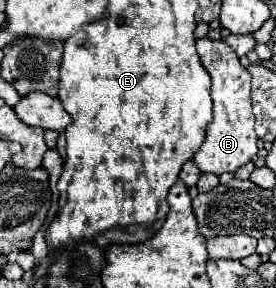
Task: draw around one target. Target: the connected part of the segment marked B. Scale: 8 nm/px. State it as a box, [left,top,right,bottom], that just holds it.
[194,37,258,173]

